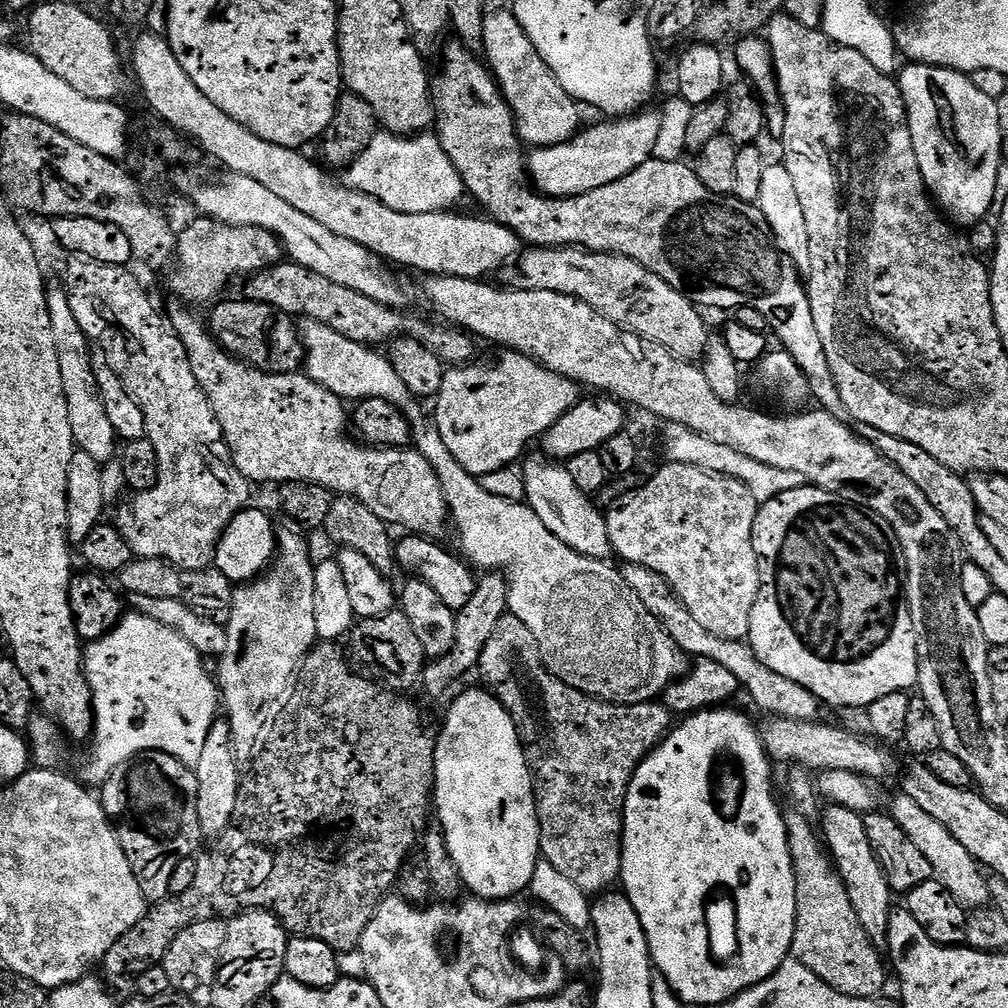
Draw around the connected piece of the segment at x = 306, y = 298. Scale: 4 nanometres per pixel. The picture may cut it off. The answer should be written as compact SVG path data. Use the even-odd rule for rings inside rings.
M273 264L267 270L255 273L249 280L252 281L248 284L247 299L257 300L259 304L269 304L271 308L293 318L322 322L322 326L330 326L330 330L338 330L338 334L348 336L359 344L387 346L400 336L413 336L426 345L445 366L463 366L477 359L477 341L464 329L455 326L435 328L414 316L403 316L400 308L374 302L374 298L366 298L366 294L358 294L358 290L338 286L338 282L330 282L330 278L314 274L314 270L306 270L301 264Z

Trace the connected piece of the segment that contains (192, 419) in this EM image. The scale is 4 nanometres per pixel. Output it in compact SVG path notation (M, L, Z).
M83 258L69 261L66 291L70 310L74 310L74 318L78 318L78 326L82 326L89 341L108 359L122 386L126 386L130 398L138 402L142 418L146 418L147 440L154 446L156 485L144 492L136 492L132 496L132 505L122 505L116 512L114 526L122 538L126 538L133 557L165 560L167 564L180 569L181 573L197 572L209 567L224 527L249 507L248 495L254 491L253 485L234 466L222 426L218 426L218 418L202 386L198 386L194 370L190 370L186 346L182 346L169 321L160 317L159 310L152 305L147 290L136 281L135 274L128 272L132 270L96 264Z

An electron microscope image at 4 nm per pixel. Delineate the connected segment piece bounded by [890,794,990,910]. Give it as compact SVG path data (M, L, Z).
M903 794L893 798L890 814L894 822L902 826L906 838L914 842L914 846L918 846L918 851L926 857L926 862L930 862L934 879L950 890L950 898L954 898L958 906L965 910L989 907L988 879L982 871L982 865L973 858L970 850L966 850L966 846L962 846L962 842L958 842L958 838L954 838L954 834L950 834L950 830L946 830L946 826L942 826L942 822L938 822L938 818L930 818L926 810L921 810L909 796Z

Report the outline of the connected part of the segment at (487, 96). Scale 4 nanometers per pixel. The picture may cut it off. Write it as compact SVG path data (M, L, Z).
M451 42L446 48L447 63L441 68L440 74L431 81L430 95L432 98L432 107L434 109L434 134L440 140L442 150L446 150L446 158L450 158L450 162L454 162L454 170L458 170L458 174L464 183L465 193L469 197L473 196L482 207L485 208L487 215L498 221L502 226L506 226L512 231L515 236L519 236L525 245L535 248L587 248L590 252L612 252L615 256L625 256L634 262L638 262L642 266L646 266L646 270L650 270L654 274L658 274L658 278L662 278L662 282L666 282L670 286L674 286L674 290L678 290L683 296L688 297L693 304L703 306L705 309L712 308L716 304L716 272L732 272L732 288L736 292L741 292L745 296L747 303L751 307L758 310L758 314L762 314L762 318L766 318L771 335L777 336L780 339L779 347L783 351L790 354L790 358L794 358L794 362L802 370L802 374L808 380L808 395L813 401L817 400L819 407L831 414L836 420L847 421L849 419L846 406L842 402L842 396L838 394L838 388L834 382L834 374L830 374L830 362L826 362L826 350L822 350L822 338L818 338L818 329L814 326L814 314L810 310L810 302L808 301L808 289L802 283L801 275L798 273L796 266L776 247L770 226L766 222L766 218L762 214L762 210L756 204L747 204L737 198L737 196L719 196L710 190L706 190L706 186L702 186L702 182L698 178L695 167L684 164L679 164L676 160L659 160L653 158L647 160L642 166L638 166L634 170L630 170L630 174L626 174L622 178L618 178L618 182L610 182L606 186L598 186L598 190L590 190L581 196L546 196L543 192L537 190L526 169L526 148L522 143L519 134L516 133L516 120L512 117L508 103L504 101L504 95L500 93L500 87L496 85L496 80L489 72L487 65L473 52L473 49L466 47L465 44L459 42Z

